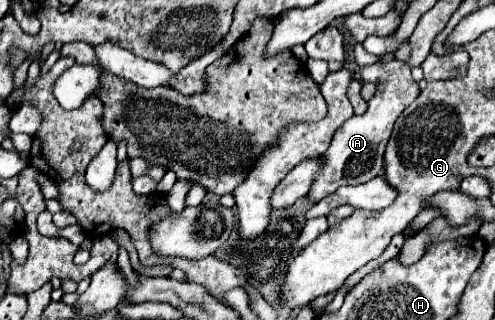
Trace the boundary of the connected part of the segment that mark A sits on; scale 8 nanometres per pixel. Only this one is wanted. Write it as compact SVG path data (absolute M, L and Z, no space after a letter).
M393 53L381 55L379 63L365 65L359 69L359 73L365 83L375 83L377 91L369 101L367 113L347 119L333 135L329 151L325 151L323 155L325 167L321 169L321 175L317 175L317 179L313 181L313 187L307 195L307 199L313 203L335 193L341 185L367 183L369 179L379 175L383 167L383 153L393 131L393 123L403 113L403 109L411 105L419 95L419 85L413 81L409 65L405 61L397 61Z

